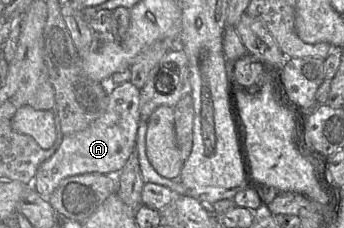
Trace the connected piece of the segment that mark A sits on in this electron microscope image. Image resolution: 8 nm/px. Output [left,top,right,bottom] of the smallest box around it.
[32,81,141,201]

